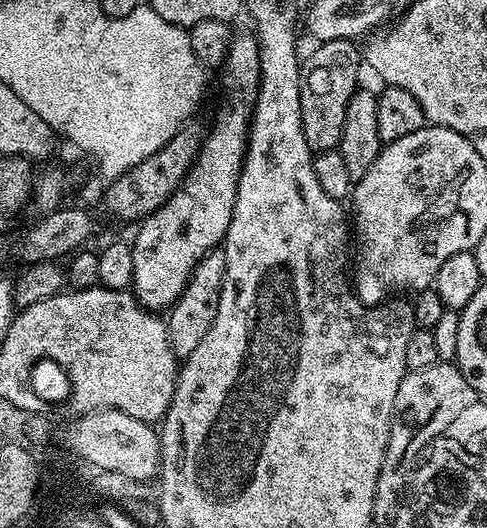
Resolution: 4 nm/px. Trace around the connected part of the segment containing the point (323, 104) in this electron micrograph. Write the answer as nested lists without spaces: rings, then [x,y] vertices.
[[[338,39],[318,44],[311,56],[306,56],[299,73],[301,89],[301,125],[305,141],[312,152],[336,150],[345,129],[345,109],[349,109],[349,97],[357,89],[361,68],[361,51],[352,40]]]

